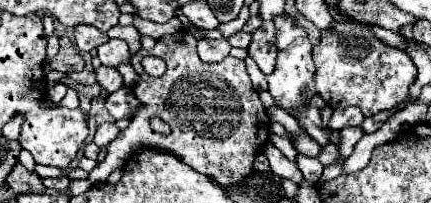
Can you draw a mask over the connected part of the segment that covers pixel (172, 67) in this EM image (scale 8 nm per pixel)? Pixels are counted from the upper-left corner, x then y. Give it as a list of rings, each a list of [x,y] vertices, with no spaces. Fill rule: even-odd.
[[[179,30],[173,36],[159,38],[153,50],[139,50],[131,58],[131,66],[141,76],[137,86],[133,86],[135,96],[145,104],[145,110],[129,122],[125,130],[109,144],[105,160],[91,170],[91,184],[105,184],[109,174],[123,168],[127,158],[143,148],[171,152],[189,164],[193,170],[211,176],[221,186],[237,186],[245,174],[253,170],[253,158],[263,148],[269,138],[269,118],[267,112],[253,90],[251,78],[245,70],[245,62],[227,56],[221,62],[203,62],[197,54],[197,40],[191,32]],[[145,56],[159,56],[165,60],[167,70],[163,76],[149,76],[141,60]],[[151,116],[159,116],[171,126],[171,134],[155,134],[149,128]]]

